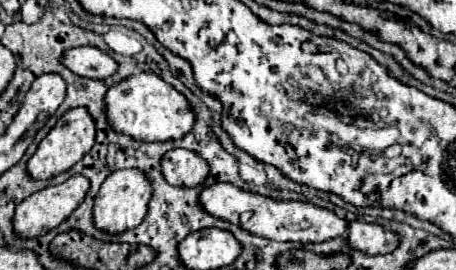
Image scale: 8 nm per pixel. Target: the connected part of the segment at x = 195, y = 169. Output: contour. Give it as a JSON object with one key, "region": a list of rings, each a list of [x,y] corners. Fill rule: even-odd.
{"region":[[[176,148],[164,154],[162,172],[172,186],[198,186],[210,176],[210,166],[200,154]]]}

